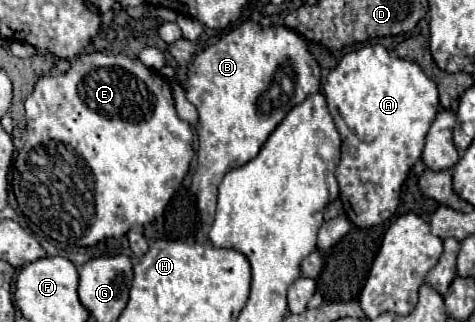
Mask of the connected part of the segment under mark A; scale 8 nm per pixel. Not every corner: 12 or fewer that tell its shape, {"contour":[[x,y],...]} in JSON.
{"contour":[[373,44],[323,94],[355,226],[397,212],[439,112],[417,62]]}

